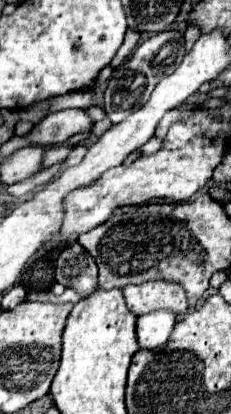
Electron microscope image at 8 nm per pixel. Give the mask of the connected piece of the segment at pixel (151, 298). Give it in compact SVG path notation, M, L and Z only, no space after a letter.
M149 281L143 285L127 285L123 289L129 311L139 317L157 309L169 309L181 317L187 307L187 297L181 285L169 281Z

